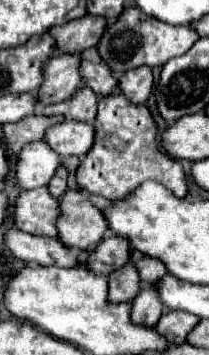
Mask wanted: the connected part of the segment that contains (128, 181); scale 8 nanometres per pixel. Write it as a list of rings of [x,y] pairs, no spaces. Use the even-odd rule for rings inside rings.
[[[109,94],[99,98],[95,116],[95,142],[75,172],[77,184],[91,194],[107,200],[125,198],[145,180],[157,180],[175,196],[187,194],[185,172],[177,160],[169,158],[157,144],[157,128],[145,104],[131,104],[123,94]]]

